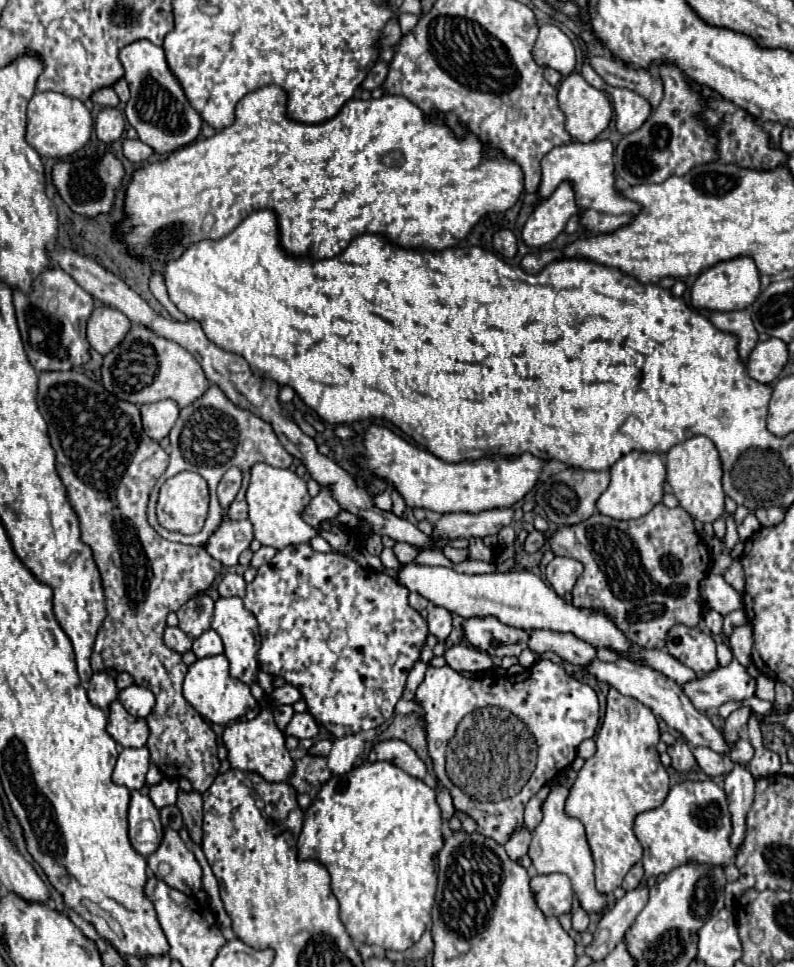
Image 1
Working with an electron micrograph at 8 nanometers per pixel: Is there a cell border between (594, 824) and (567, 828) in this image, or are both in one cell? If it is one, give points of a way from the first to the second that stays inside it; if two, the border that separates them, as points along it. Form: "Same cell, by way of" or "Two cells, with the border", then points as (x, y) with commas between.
Two cells, with the border (570, 786), (569, 796), (564, 806), (565, 813), (569, 817), (578, 819), (585, 826), (586, 838), (594, 859), (596, 888), (605, 895), (613, 895)

